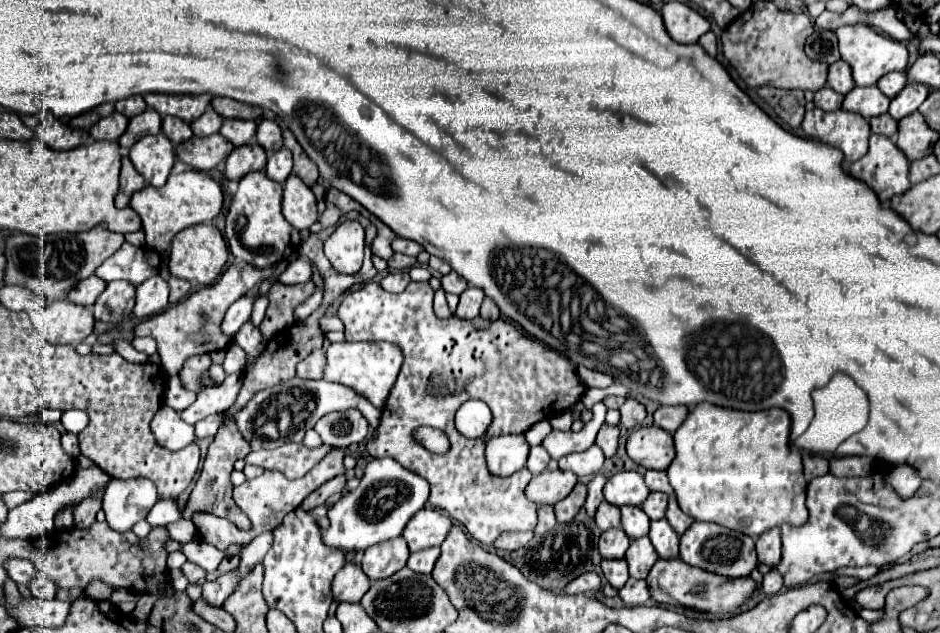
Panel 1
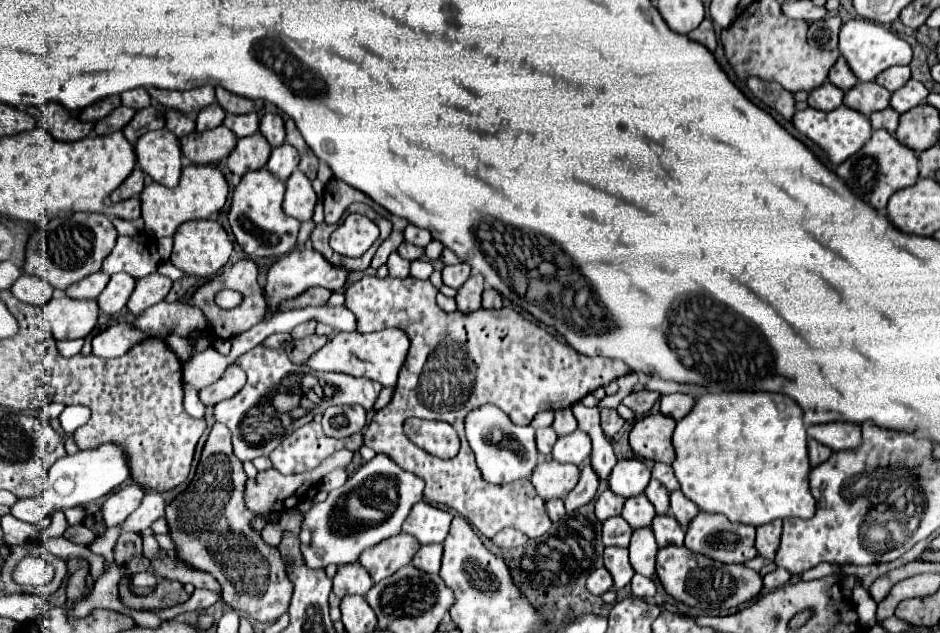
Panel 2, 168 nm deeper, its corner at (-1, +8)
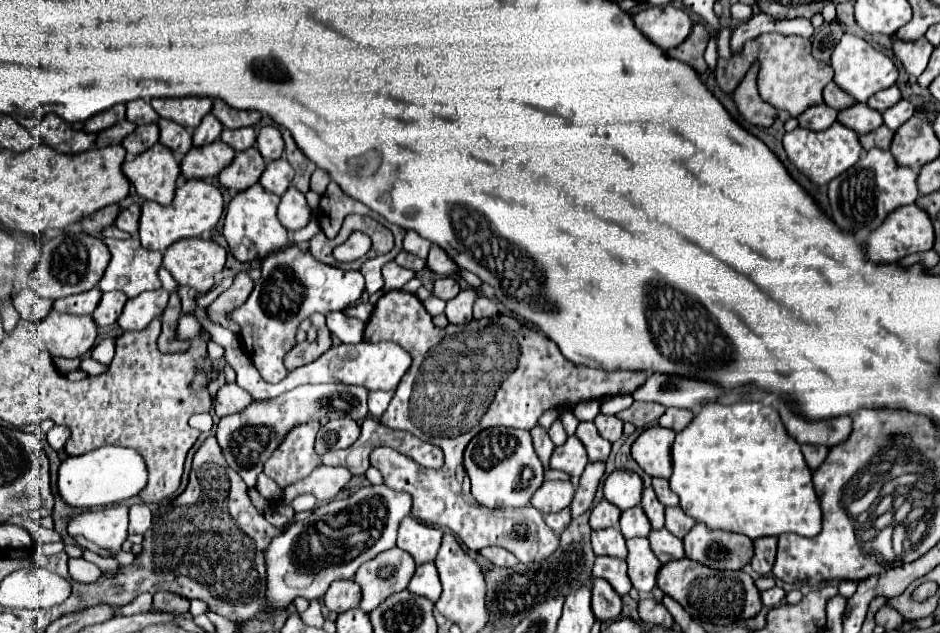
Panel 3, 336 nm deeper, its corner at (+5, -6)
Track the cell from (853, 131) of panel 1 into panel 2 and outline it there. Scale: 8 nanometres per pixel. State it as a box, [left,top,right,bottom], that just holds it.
[794,105,872,165]

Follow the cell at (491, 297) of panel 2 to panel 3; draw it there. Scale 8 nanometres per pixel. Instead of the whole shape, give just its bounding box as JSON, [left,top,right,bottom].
[474,297,498,319]

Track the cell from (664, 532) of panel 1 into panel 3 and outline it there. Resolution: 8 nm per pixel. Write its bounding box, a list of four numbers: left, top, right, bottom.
[648,529,686,563]

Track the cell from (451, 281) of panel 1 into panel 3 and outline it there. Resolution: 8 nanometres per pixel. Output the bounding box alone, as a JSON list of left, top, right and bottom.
[432,277,460,301]

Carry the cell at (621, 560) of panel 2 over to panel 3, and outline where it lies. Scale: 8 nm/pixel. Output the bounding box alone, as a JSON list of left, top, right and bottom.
[592,557,632,595]

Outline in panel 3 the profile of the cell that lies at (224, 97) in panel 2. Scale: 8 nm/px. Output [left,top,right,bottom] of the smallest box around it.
[212,99,252,129]

